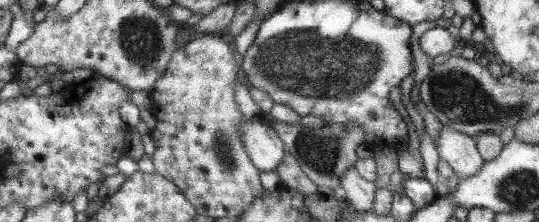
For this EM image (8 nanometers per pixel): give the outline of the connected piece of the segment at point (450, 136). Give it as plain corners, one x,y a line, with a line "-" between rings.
440,126
433,143
442,161
446,161
459,178
478,172
484,161
475,146
475,136
460,130

